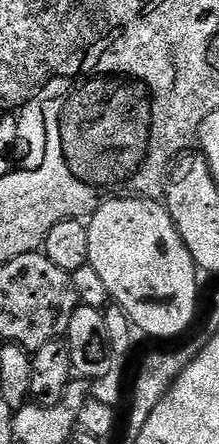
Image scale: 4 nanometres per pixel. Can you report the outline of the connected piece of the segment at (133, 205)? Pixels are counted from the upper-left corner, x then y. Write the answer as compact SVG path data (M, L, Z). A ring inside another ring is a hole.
M114 198L107 200L96 212L92 213L87 227L89 229L88 264L95 270L95 274L99 274L99 278L103 278L103 283L107 285L112 303L117 304L126 312L130 322L133 323L134 329L141 331L142 328L149 336L177 336L180 332L187 331L189 323L193 320L193 315L197 312L197 276L199 277L199 269L191 258L191 250L187 250L187 246L183 242L183 238L179 234L179 230L164 203L144 198Z

